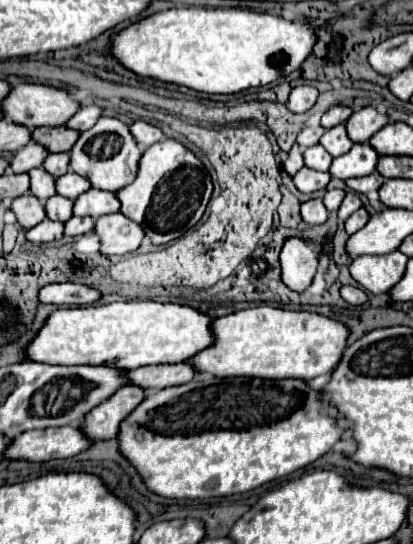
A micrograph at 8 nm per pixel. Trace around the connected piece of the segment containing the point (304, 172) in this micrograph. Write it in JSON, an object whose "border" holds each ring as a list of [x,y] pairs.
{"border":[[[301,168],[295,176],[293,176],[293,184],[299,192],[317,192],[317,190],[323,190],[327,184],[329,184],[331,176],[329,172],[315,172],[311,168]]]}

